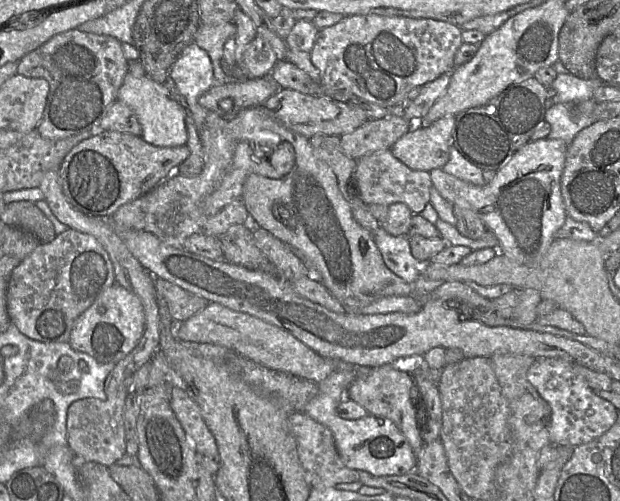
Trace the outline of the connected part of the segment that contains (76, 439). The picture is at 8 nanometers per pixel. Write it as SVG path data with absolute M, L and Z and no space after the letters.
M158 309L146 310L144 332L137 345L108 374L104 382L106 399L95 397L78 399L71 403L67 411L67 445L74 455L80 455L86 462L93 461L107 467L126 454L126 437L123 421L126 395L136 371L160 349Z

